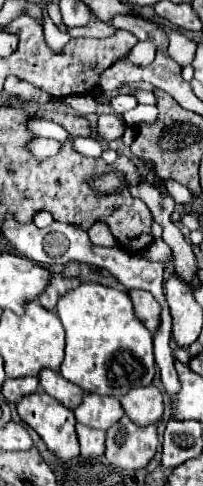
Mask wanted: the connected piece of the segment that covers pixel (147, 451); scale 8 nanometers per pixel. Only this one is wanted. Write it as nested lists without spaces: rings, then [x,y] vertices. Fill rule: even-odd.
[[[121,417],[107,429],[105,457],[119,469],[143,469],[155,455],[157,427],[137,427],[129,417]]]

